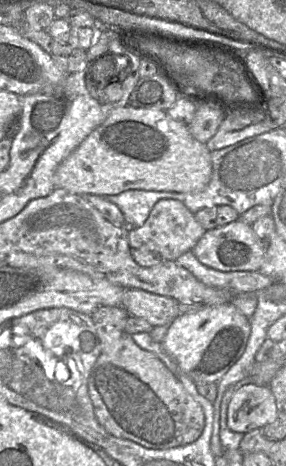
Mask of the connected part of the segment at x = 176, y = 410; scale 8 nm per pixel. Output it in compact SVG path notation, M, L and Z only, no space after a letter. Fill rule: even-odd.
M103 306L91 314L101 353L88 380L98 422L111 435L150 449L169 449L196 441L205 416L177 375L153 352L140 348L125 331L130 314L122 306Z

